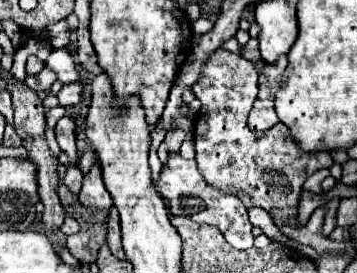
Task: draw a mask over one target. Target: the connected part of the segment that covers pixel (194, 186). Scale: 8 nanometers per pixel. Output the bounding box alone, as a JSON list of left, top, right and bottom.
[158,155,254,249]

